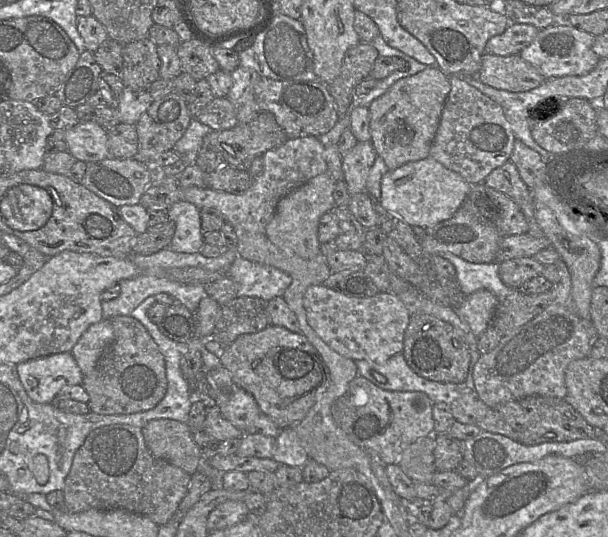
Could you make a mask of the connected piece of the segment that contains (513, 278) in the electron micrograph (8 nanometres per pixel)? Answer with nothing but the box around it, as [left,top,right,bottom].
[499,257,543,289]

